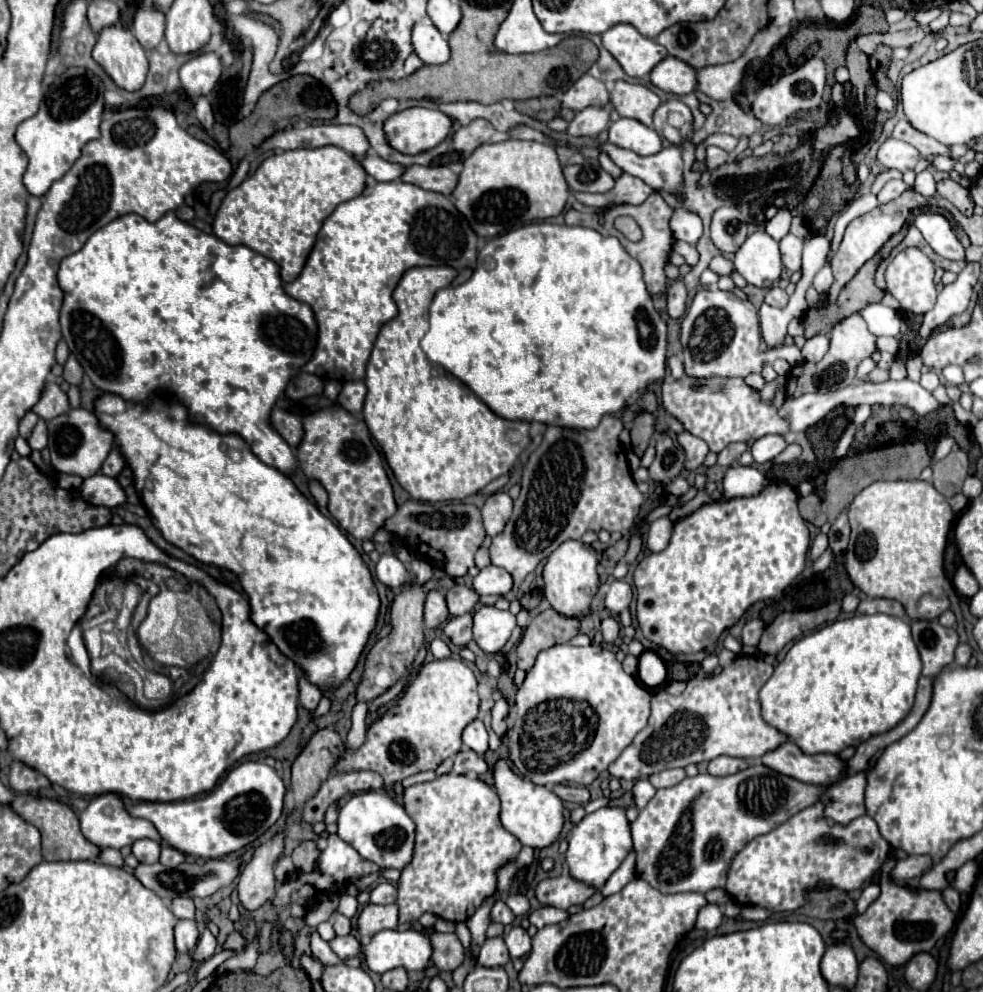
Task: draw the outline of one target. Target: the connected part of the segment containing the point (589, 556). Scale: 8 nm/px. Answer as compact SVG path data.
M565 541L557 551L553 551L547 559L543 569L545 579L545 599L551 607L569 617L585 617L591 611L591 601L599 589L599 575L597 575L597 553L593 547L583 545L581 541Z

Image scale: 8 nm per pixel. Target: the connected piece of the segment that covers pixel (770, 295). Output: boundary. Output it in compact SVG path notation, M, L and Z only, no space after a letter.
M779 287L769 289L767 295L765 295L765 303L771 305L771 307L785 307L787 301L789 301L789 295L783 289L779 289Z

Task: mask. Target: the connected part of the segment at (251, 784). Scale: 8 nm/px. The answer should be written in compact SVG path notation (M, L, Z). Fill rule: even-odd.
M245 761L233 767L227 777L207 795L171 803L137 803L129 809L133 817L151 821L159 835L185 855L217 859L239 851L259 839L283 811L285 785L273 767L259 761Z

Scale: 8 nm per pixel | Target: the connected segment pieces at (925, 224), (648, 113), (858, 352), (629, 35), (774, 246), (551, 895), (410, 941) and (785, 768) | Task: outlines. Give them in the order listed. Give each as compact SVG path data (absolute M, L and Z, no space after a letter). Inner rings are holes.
M921 213L915 219L915 227L921 231L923 239L929 243L929 247L951 261L961 261L965 259L965 247L957 239L953 227L943 215L933 215L933 213Z
M617 81L615 89L611 93L611 103L615 105L615 111L621 117L631 117L641 121L643 125L653 125L653 113L663 103L657 93L647 89L639 83L627 83Z
M853 313L851 317L839 321L831 331L831 349L819 363L799 363L789 371L787 379L787 397L795 399L805 393L821 391L821 389L837 389L837 387L849 387L855 381L855 369L857 365L875 353L877 337L867 329L867 323L859 313Z
M615 25L611 27L609 31L605 31L601 35L603 39L603 47L619 61L619 65L623 67L623 71L629 75L629 77L645 77L653 71L653 67L665 59L669 53L665 51L665 47L661 47L655 39L649 39L649 37L643 37L633 25Z
M757 231L735 253L735 269L745 277L747 283L769 289L781 279L781 253L779 243L773 241L765 231Z
M559 875L543 879L537 885L535 893L541 905L567 909L571 905L583 905L595 893L595 889L591 885L585 885L583 881L573 879L571 875Z
M413 929L379 931L365 943L363 955L365 965L379 975L397 967L407 971L423 971L433 965L433 947L429 937Z
M787 741L775 751L763 755L763 765L771 767L777 773L789 775L801 783L833 783L837 775L841 775L841 767L845 767L847 761L843 761L839 755L831 753L819 753L819 755L807 755L803 753L797 743Z

